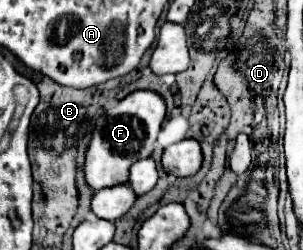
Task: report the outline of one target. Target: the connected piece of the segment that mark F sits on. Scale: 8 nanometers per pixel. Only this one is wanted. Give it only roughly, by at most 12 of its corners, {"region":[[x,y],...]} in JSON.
{"region":[[134,91],[96,121],[84,165],[94,191],[152,155],[166,103]]}

